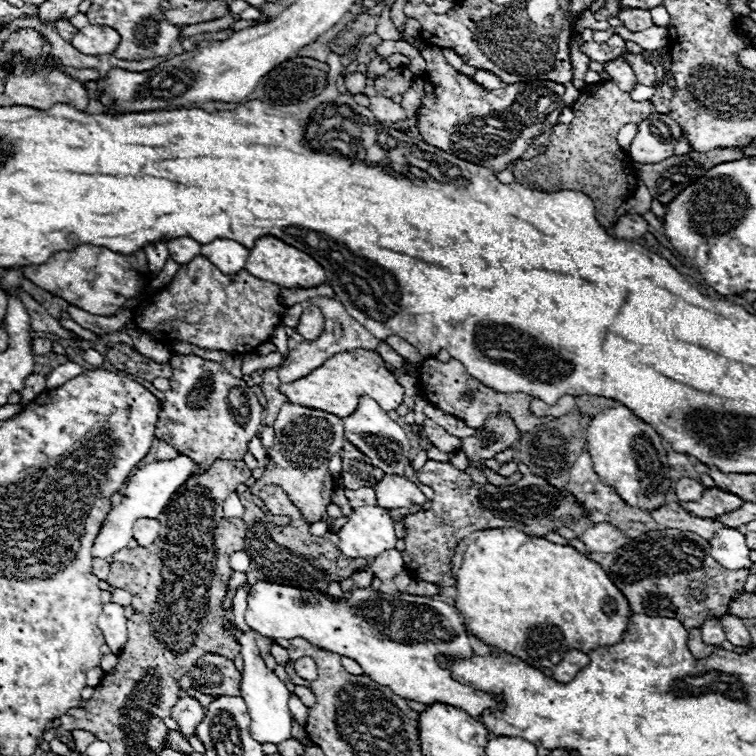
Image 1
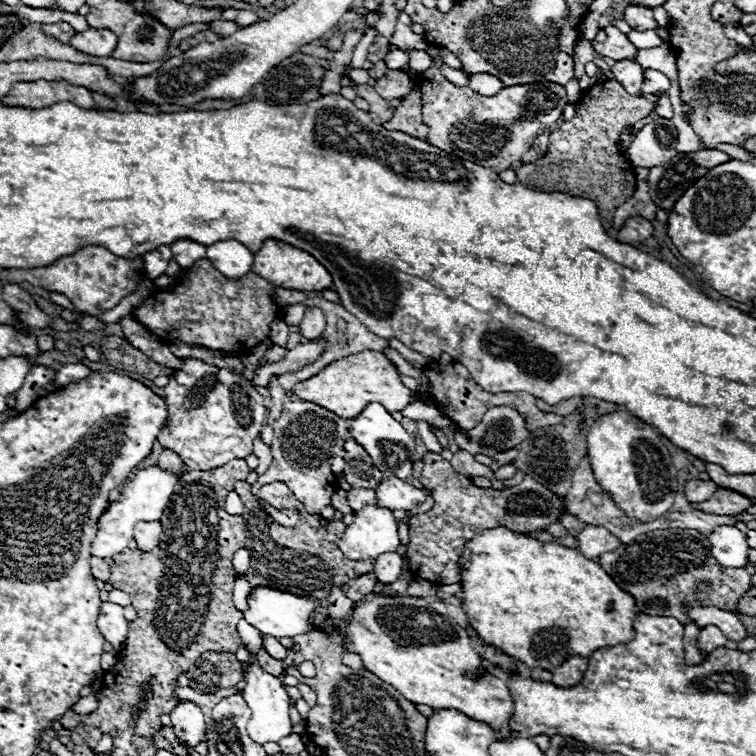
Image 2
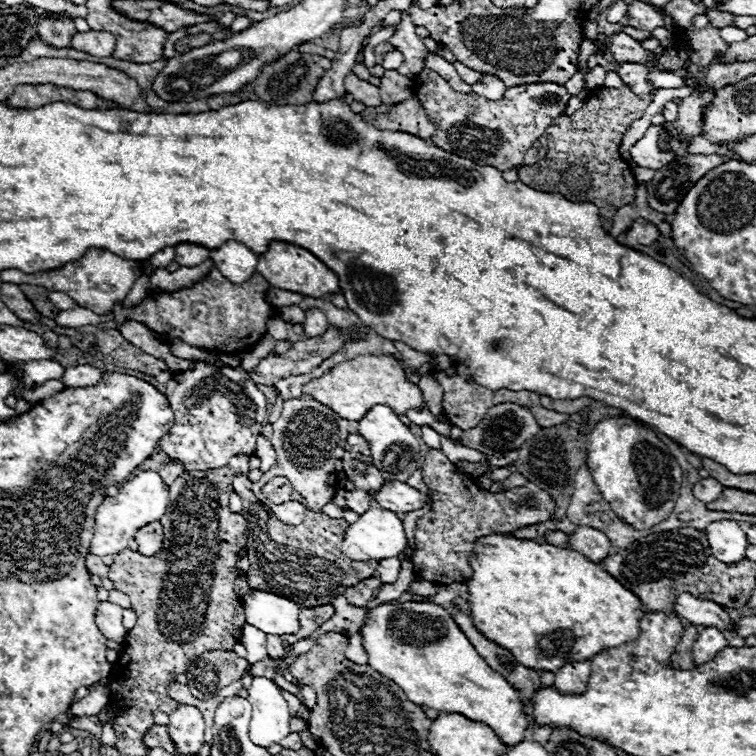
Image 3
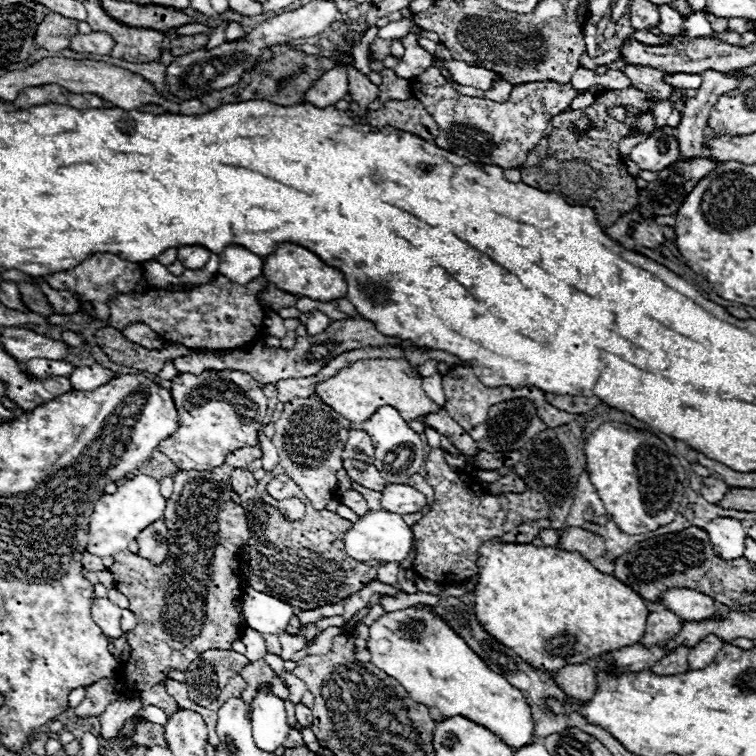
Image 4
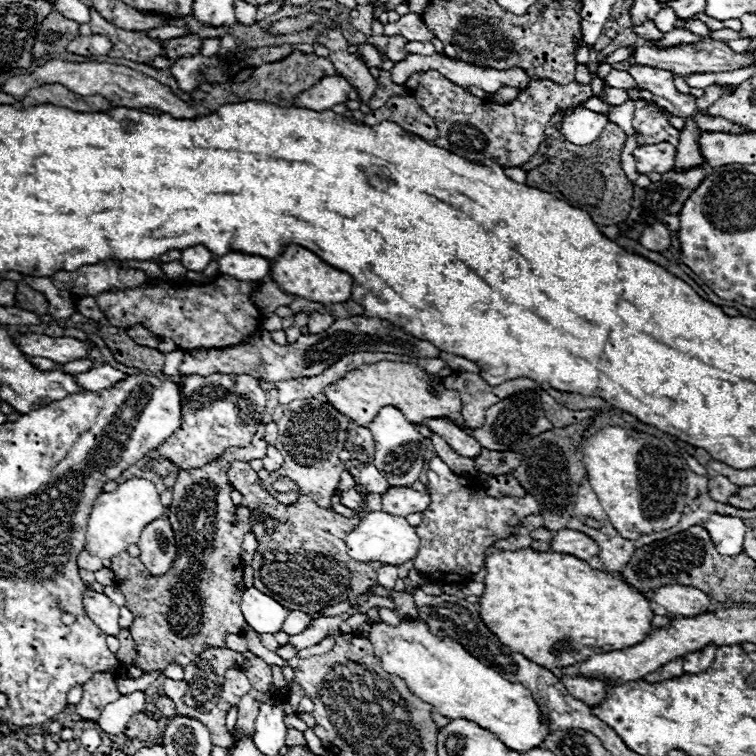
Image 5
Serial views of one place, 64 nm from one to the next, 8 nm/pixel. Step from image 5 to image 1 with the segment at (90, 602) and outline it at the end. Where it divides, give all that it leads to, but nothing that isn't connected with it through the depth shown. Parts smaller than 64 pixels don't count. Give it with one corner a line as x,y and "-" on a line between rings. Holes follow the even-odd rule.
104,604
102,614
98,618
98,626
106,638
106,644
110,646
112,654
120,654
128,640
128,628
126,628
126,616
124,606
120,604

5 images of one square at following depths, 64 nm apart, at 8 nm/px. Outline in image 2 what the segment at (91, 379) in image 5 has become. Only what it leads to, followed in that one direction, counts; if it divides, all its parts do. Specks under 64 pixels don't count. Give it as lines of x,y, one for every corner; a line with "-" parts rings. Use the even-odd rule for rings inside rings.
66,364
66,366
60,366
60,368
58,368
52,384
54,384
56,388
60,388
60,386
66,386
66,384
70,384
70,382
74,382
74,380
86,378
90,372
92,372
92,370
86,368
84,364

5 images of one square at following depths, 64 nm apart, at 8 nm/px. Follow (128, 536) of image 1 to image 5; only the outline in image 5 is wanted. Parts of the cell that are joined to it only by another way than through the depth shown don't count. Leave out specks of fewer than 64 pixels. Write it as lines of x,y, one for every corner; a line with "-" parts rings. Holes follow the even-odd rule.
130,478
122,484
118,484
118,488
114,492
102,492
90,512
90,520
88,520
88,532
86,532
86,550
92,556
98,558
112,558
118,556
120,552
126,552
126,548
130,544
136,544
140,538
140,532
144,530
146,524
150,524
156,518
162,518
166,512
160,494
156,490
156,486
150,480
144,478

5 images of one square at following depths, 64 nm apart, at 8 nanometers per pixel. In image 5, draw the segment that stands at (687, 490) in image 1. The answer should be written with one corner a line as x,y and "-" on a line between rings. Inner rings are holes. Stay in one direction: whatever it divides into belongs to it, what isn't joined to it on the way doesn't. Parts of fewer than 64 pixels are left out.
724,476
708,478
708,492
710,492
710,498
716,502
726,502
736,490
738,486
730,484
730,480
726,480

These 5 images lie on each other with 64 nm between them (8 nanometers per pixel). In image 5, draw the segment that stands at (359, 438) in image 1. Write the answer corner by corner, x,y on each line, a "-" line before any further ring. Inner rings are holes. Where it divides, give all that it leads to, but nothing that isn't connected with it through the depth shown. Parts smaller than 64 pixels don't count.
384,406
378,416
370,424
366,424
366,428
370,428
374,438
374,466
382,472
382,476
386,476
388,484
410,486
414,480
418,480
426,462
428,440
414,430
414,426
402,416
402,412
394,406

